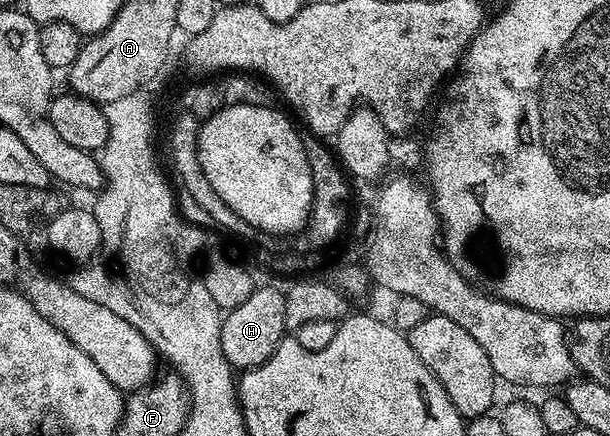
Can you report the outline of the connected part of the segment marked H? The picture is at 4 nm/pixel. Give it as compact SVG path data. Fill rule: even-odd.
M267 285L257 287L253 295L241 303L241 307L230 310L223 318L221 327L221 349L232 370L246 371L255 369L277 351L277 347L285 340L288 332L285 323L285 293L282 288L274 289Z

